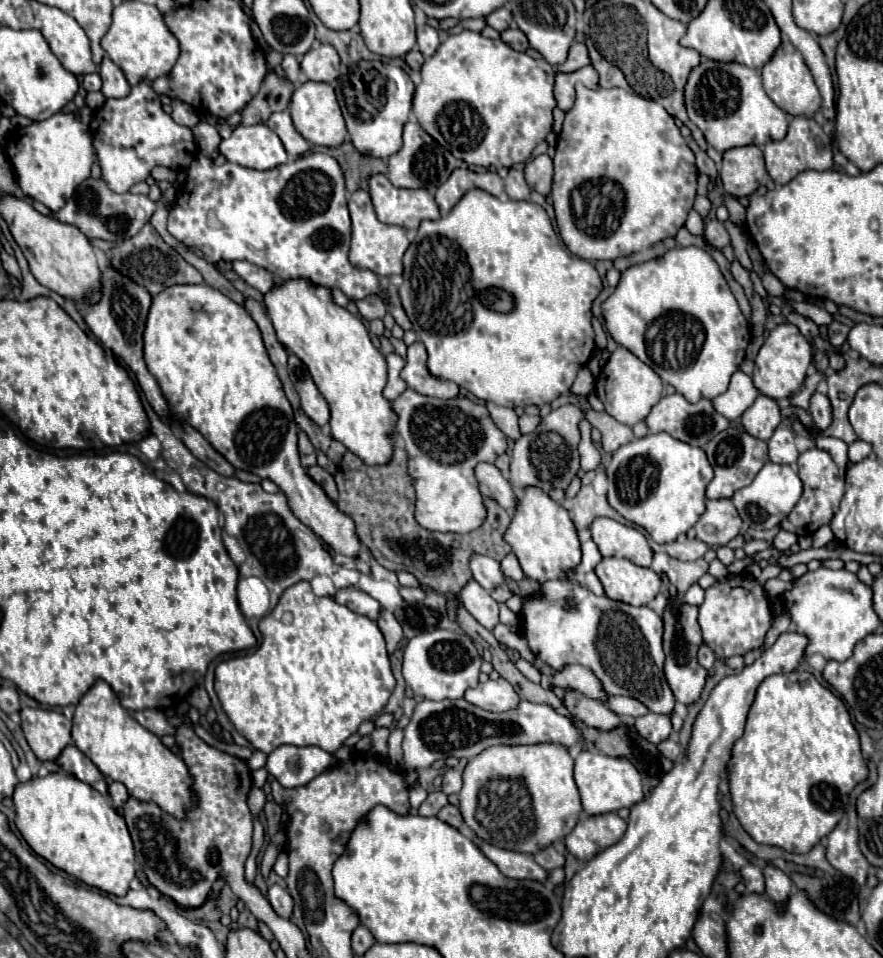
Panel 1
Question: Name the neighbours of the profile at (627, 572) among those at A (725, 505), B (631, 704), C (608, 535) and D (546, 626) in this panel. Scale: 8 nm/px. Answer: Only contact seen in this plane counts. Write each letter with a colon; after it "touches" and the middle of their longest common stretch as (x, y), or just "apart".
A: apart
B: apart
C: touches (626, 559)
D: touches (625, 602)

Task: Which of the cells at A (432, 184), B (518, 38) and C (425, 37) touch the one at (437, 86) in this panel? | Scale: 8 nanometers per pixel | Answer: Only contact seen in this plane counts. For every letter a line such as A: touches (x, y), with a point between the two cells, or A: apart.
A: touches (428, 133)
B: touches (510, 46)
C: touches (436, 50)

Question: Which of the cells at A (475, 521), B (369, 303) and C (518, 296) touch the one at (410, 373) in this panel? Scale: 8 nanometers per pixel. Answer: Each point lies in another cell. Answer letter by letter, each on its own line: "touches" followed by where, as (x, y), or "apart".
A: touches (431, 395)
B: apart
C: touches (428, 368)

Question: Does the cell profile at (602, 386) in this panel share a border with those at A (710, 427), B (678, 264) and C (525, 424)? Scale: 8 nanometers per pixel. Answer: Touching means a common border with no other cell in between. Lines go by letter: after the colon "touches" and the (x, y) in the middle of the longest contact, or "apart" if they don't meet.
A: touches (653, 405)
B: touches (644, 363)
C: apart

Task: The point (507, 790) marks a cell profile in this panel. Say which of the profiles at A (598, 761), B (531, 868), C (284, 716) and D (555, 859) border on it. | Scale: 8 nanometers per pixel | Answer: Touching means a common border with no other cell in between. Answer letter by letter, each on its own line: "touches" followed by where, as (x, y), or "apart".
A: touches (577, 788)
B: touches (505, 849)
C: apart
D: touches (544, 848)

